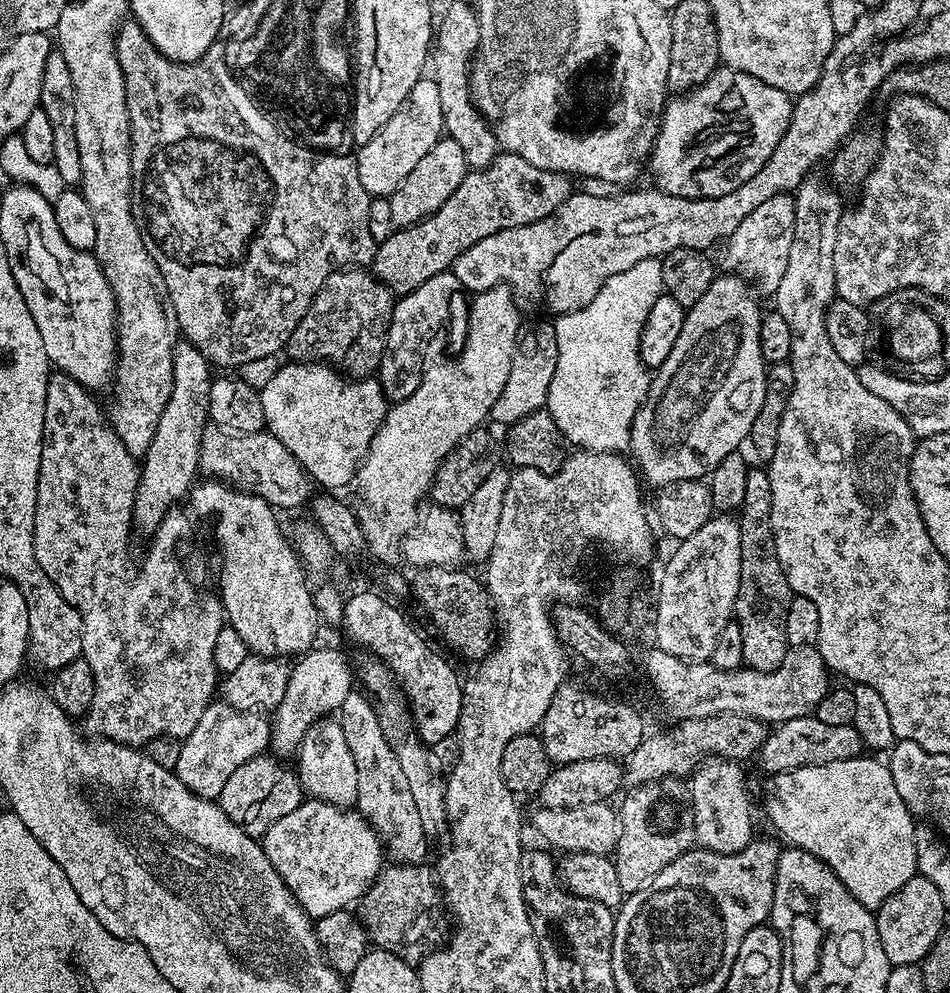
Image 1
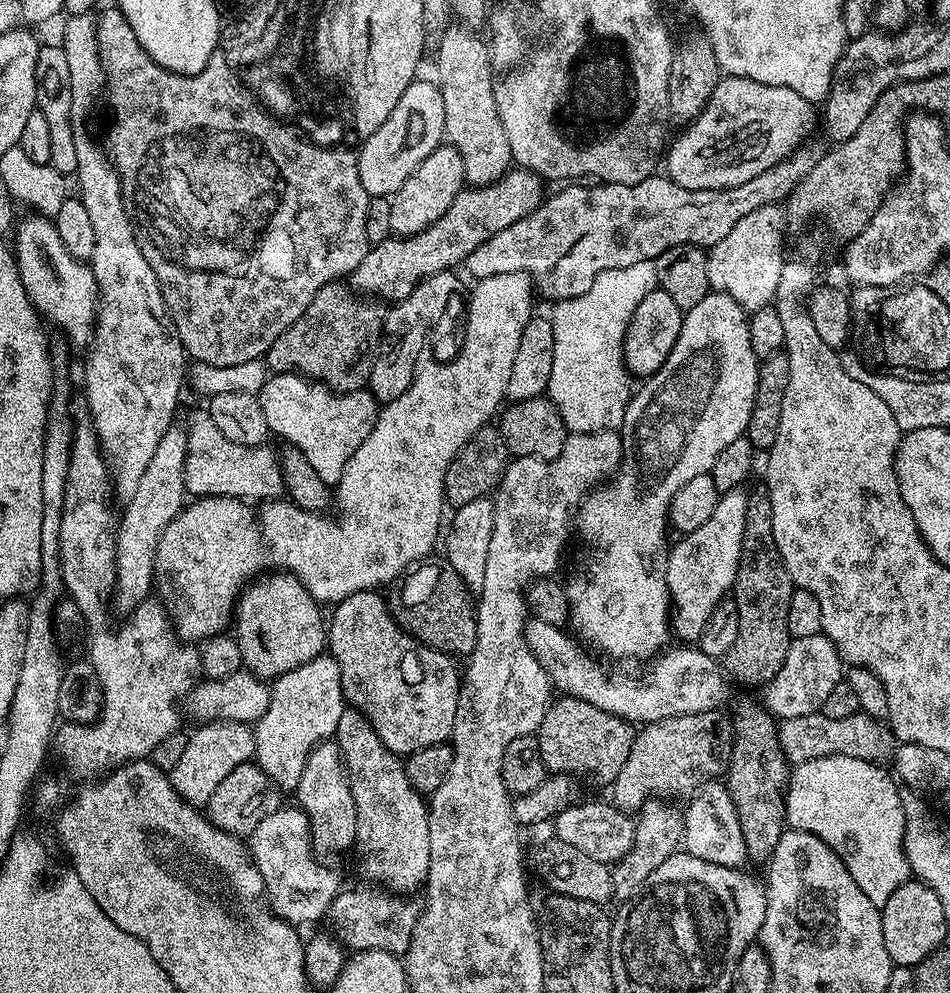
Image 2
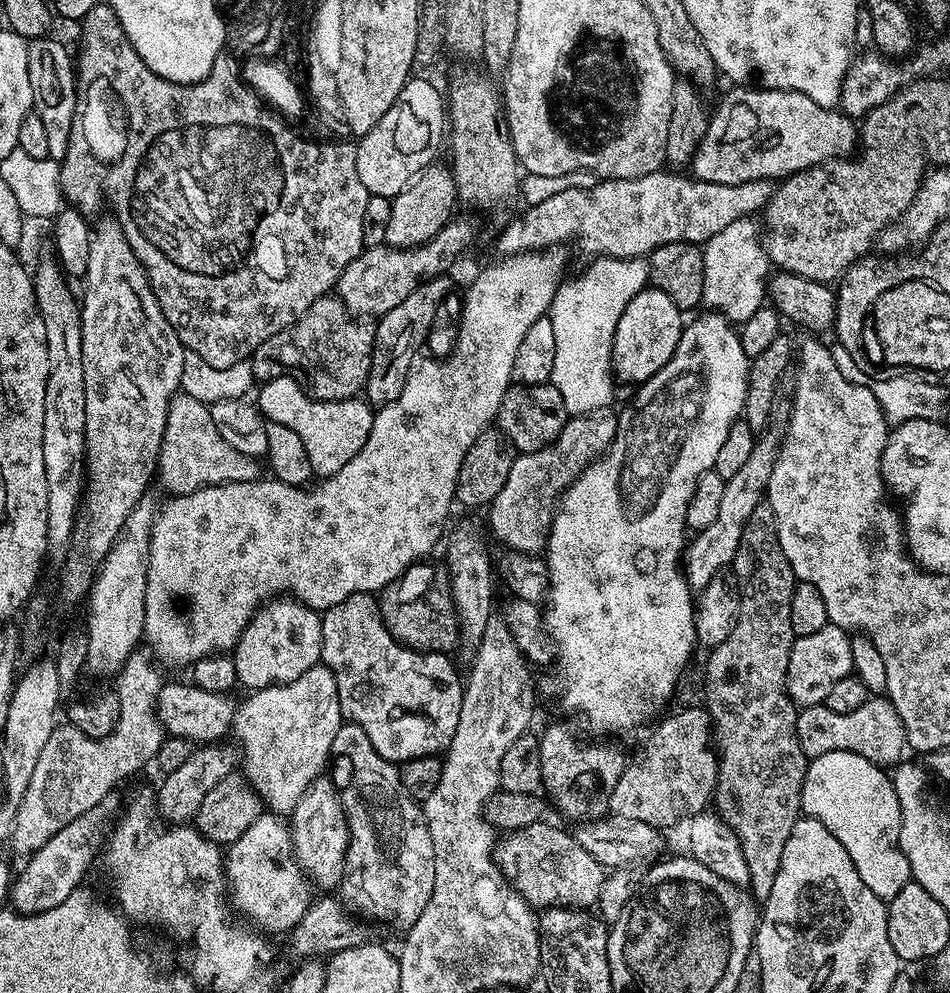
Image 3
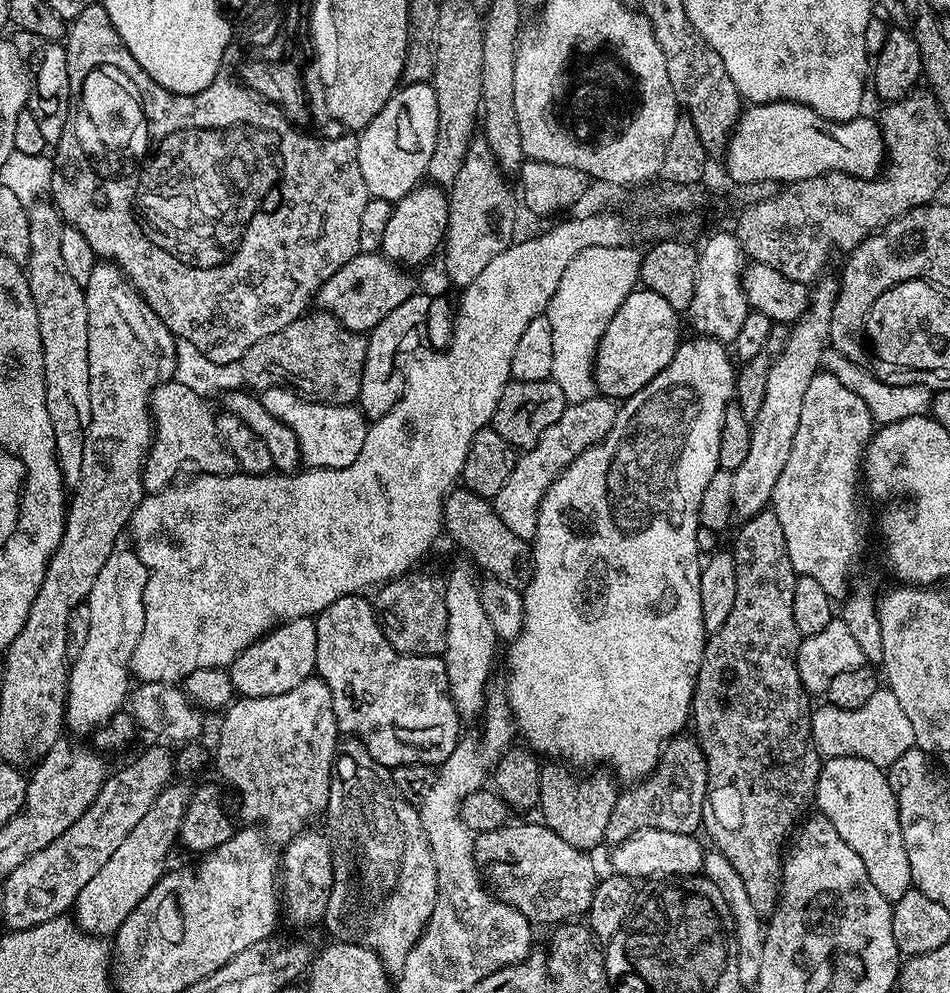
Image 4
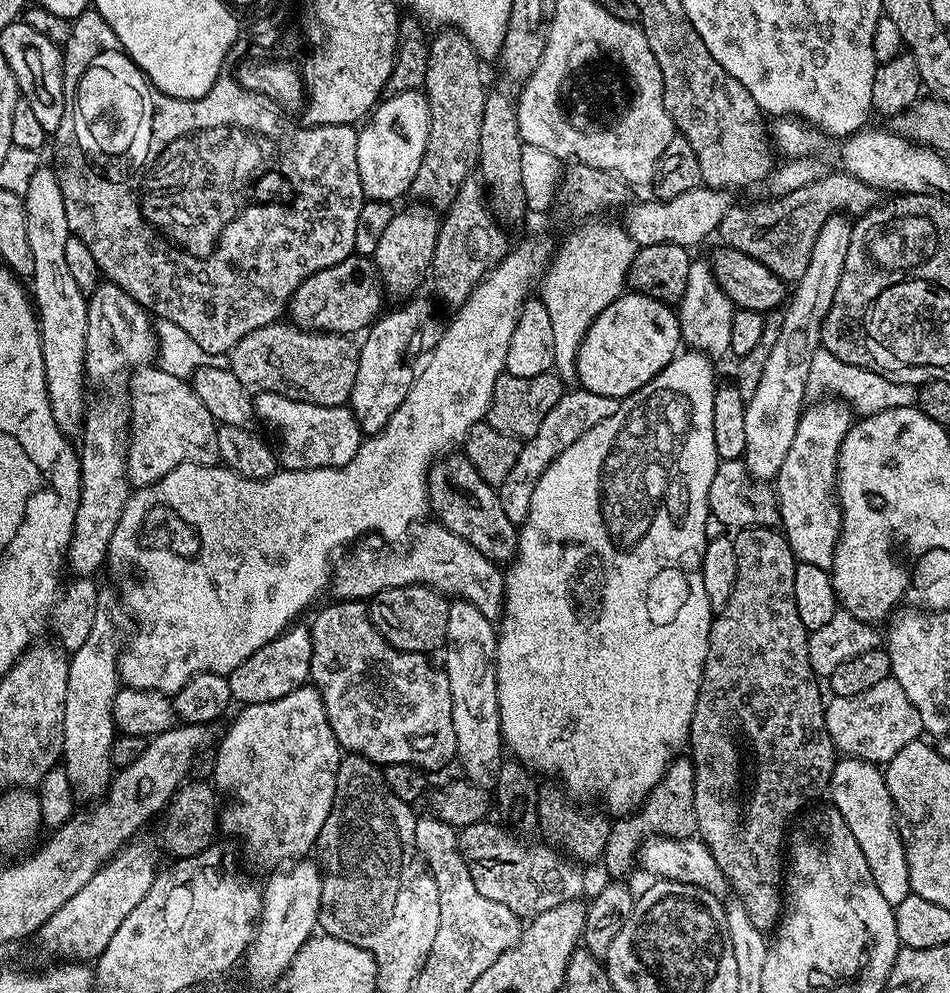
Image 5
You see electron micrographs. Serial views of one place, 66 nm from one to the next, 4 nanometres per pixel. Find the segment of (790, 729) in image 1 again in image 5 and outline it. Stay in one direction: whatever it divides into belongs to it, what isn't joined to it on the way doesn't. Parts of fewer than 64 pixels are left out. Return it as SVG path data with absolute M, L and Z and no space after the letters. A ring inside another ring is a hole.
M891 678L878 682L878 686L870 686L870 690L862 690L862 694L857 696L832 696L824 710L824 725L837 753L848 758L868 760L877 766L887 765L894 758L894 754L902 750L902 746L914 742L922 732L918 710L914 710L900 683Z

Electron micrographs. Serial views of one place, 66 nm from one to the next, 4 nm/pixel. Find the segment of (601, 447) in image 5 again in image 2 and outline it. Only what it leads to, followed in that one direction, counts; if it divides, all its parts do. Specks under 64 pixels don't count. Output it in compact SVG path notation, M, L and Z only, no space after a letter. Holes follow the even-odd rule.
M709 291L698 306L684 313L682 330L678 334L678 342L674 342L674 350L670 350L664 365L653 376L647 377L641 383L644 385L641 388L639 385L628 401L622 425L624 454L619 468L611 479L589 492L578 509L578 528L580 524L580 532L592 547L592 556L596 561L588 577L572 576L568 584L566 580L568 615L571 627L576 627L575 635L585 645L593 644L608 656L652 658L669 643L670 601L666 582L670 551L668 511L672 499L682 486L686 486L686 482L690 482L690 478L709 475L722 450L747 433L760 373L754 346L750 346L748 318L749 313L734 302L734 298L725 292L713 291Z

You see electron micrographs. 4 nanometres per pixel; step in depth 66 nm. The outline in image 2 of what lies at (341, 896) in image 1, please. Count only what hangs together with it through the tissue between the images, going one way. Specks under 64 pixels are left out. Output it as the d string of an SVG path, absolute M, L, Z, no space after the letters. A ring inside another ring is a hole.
M281 806L274 814L266 814L247 837L246 847L252 864L262 874L273 913L288 924L301 926L325 919L330 902L342 891L342 884L338 869L316 860L308 815L298 806L291 807Z

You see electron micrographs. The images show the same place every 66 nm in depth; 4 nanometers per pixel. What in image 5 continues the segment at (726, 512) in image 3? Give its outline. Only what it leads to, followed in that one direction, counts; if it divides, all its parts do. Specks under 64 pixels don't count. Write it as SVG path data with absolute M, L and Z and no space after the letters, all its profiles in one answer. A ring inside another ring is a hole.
M837 214L831 216L818 232L810 254L810 266L806 266L806 274L795 281L793 288L796 289L793 292L791 289L787 297L782 330L762 370L758 390L754 390L754 398L750 398L745 406L746 448L742 459L746 470L757 482L775 481L778 470L782 470L782 462L786 462L790 442L794 442L794 430L798 430L800 414L806 408L810 362L821 347L822 322L826 322L838 282L842 282L852 225L853 221L847 215Z

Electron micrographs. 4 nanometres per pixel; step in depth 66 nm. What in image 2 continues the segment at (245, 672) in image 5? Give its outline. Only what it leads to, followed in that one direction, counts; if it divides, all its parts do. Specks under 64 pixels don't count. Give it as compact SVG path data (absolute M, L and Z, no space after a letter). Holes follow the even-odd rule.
M272 570L261 575L240 593L234 613L234 639L241 651L243 667L265 681L272 682L276 677L285 676L290 670L298 670L298 666L321 655L326 648L326 616L320 611L321 605L291 572Z

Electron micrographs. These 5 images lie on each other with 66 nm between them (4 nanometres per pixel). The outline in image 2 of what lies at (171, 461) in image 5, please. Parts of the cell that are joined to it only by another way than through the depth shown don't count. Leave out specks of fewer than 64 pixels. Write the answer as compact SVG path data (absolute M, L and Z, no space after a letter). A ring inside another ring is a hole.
M200 410L186 423L188 434L188 457L184 463L184 491L189 497L232 496L245 502L267 502L285 495L284 479L280 469L280 458L277 449L272 446L238 446L238 442L230 442L218 426L214 426L214 418L210 418L207 410Z

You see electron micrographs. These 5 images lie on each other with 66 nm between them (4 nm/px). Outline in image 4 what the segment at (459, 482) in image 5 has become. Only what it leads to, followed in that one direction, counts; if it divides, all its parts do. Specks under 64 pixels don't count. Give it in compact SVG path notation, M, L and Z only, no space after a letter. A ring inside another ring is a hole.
M463 486L453 487L452 491L444 498L444 522L442 528L446 536L448 532L449 538L452 539L458 547L465 548L465 550L468 551L469 558L467 557L467 559L471 561L481 573L483 573L482 571L488 572L484 574L487 574L493 580L506 582L506 586L517 590L523 589L524 583L522 582L522 578L526 578L526 568L532 568L532 553L530 551L529 541L518 538L518 534L514 534L504 525L502 518L498 518L491 499L474 494Z

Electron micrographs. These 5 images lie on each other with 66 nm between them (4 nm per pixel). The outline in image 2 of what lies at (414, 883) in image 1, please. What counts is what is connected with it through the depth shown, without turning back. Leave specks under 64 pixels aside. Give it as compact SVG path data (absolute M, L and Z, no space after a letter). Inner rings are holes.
M364 886L368 888L352 888L342 890L330 902L326 915L327 923L337 940L345 949L352 952L365 952L366 950L382 950L390 952L393 956L403 957L408 951L414 926L418 919L418 908L411 904L411 899L397 894L392 890L385 890L380 886Z

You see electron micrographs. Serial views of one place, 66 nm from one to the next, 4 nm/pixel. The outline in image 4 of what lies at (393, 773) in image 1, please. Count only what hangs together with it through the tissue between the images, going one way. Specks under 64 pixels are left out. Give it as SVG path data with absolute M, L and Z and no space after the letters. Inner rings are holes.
M344 738L338 744L338 755L332 774L332 785L328 791L327 816L329 828L327 828L327 831L330 833L330 843L332 845L333 885L330 886L329 901L326 902L322 924L328 927L328 932L332 935L329 937L346 944L360 944L363 948L369 948L371 952L378 954L378 958L384 964L384 968L388 973L399 974L404 968L408 957L412 955L414 949L421 943L428 926L428 920L434 914L434 906L436 905L438 878L436 877L434 858L430 854L430 842L422 830L419 807L413 801L402 798L402 794L398 794L396 783L392 777L392 769L382 766L382 762L378 762L370 754L370 750L366 750L366 746L362 741L355 738Z

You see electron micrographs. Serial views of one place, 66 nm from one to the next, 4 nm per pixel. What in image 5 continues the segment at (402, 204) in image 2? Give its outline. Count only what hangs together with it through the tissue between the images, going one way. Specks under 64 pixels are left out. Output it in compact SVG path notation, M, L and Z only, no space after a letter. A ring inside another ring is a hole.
M427 206L412 207L416 208L408 208L405 212L397 211L382 237L382 242L378 242L378 250L374 257L374 263L380 269L380 282L389 297L415 297L419 293L416 291L423 286L424 280L426 284L430 276L441 221L437 213Z

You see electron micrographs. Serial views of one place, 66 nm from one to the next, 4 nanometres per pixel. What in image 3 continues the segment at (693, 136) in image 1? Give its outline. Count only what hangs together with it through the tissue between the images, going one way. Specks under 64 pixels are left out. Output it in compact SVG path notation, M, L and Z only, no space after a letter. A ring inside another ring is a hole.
M759 86L733 88L736 88L733 92L725 94L724 101L716 108L716 113L715 110L711 113L706 134L690 165L691 175L695 179L715 184L741 184L755 180L776 182L827 160L851 157L857 151L857 121L851 116L845 116L843 111L823 108L818 106L818 102L806 98L806 94L790 90Z

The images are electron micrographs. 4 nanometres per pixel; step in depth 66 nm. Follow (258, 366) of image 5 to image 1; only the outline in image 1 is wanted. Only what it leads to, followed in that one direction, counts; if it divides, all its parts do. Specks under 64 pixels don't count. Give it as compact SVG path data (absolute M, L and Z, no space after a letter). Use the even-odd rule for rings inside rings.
M349 266L332 272L314 294L302 322L290 334L287 359L302 364L341 366L348 378L368 378L380 367L394 294L371 271Z

